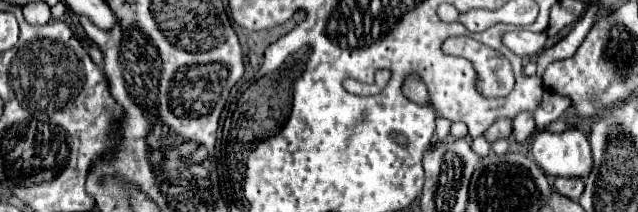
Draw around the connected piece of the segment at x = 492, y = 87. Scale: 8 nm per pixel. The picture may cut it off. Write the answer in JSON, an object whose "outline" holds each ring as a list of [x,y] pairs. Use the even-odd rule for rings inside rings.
{"outline":[[[451,37],[449,41],[445,41],[443,51],[467,57],[475,65],[481,93],[489,97],[503,97],[513,89],[513,71],[509,61],[501,53],[477,43],[471,37]]]}

